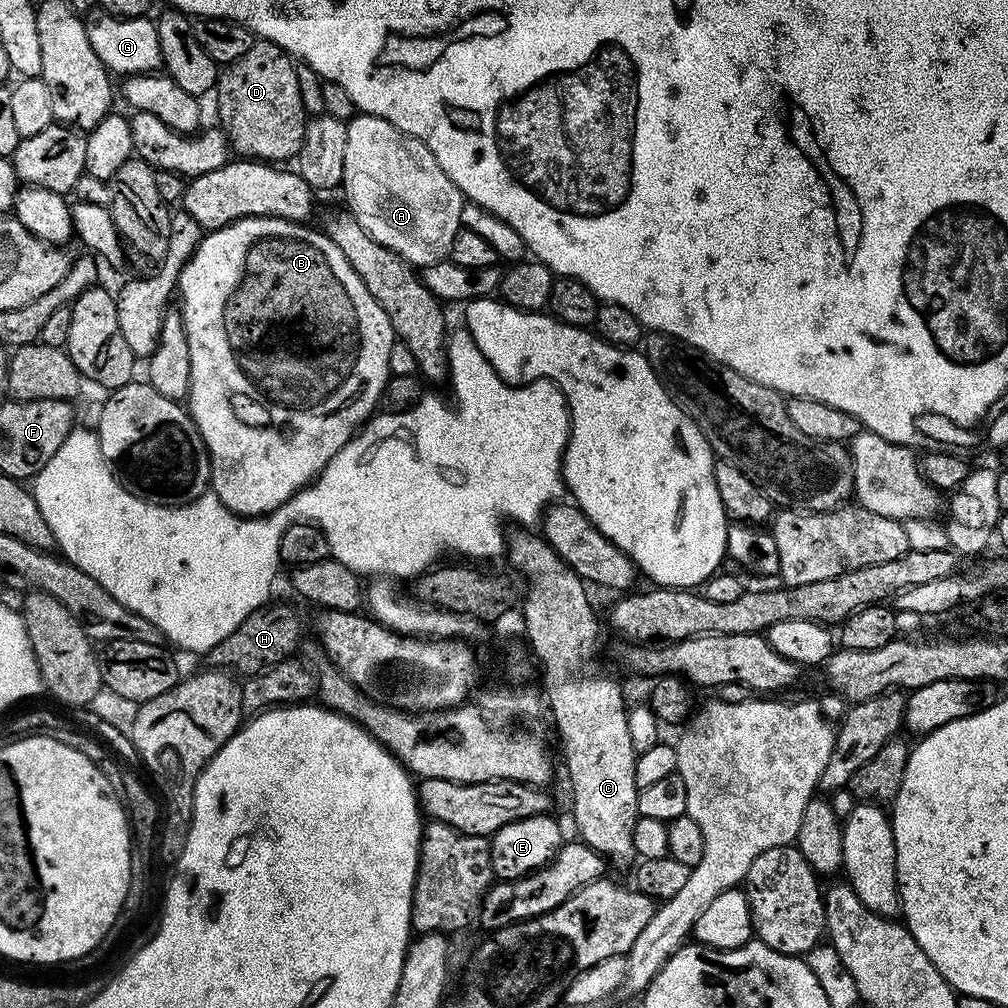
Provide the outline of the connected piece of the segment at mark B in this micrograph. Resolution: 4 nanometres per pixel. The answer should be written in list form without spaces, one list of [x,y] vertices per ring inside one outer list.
[[[247,216],[224,228],[213,228],[200,241],[180,274],[179,307],[182,309],[186,340],[190,346],[190,390],[186,407],[200,431],[212,463],[211,489],[237,516],[262,516],[272,512],[282,507],[294,493],[312,483],[330,462],[330,458],[334,458],[338,450],[342,450],[342,446],[346,446],[346,442],[350,442],[377,411],[380,395],[390,375],[390,350],[394,343],[390,318],[386,318],[382,306],[378,306],[370,290],[366,290],[362,278],[354,274],[342,250],[338,250],[338,246],[334,246],[334,242],[323,231],[316,229],[315,232],[308,226],[304,222],[283,220],[277,216]]]

